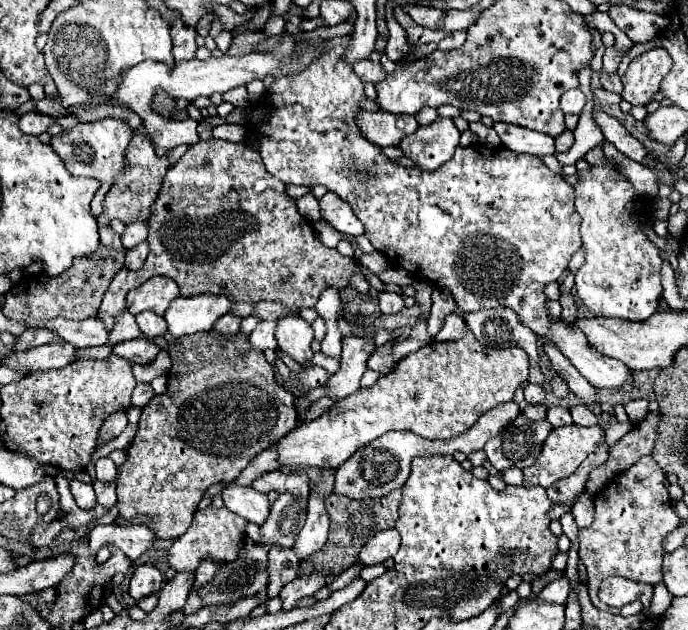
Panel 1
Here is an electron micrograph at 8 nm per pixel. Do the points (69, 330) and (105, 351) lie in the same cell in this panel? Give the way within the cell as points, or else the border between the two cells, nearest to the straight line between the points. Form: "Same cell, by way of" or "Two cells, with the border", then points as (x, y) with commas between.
Two cells, with the border (78, 348), (84, 349), (89, 347), (110, 344)

